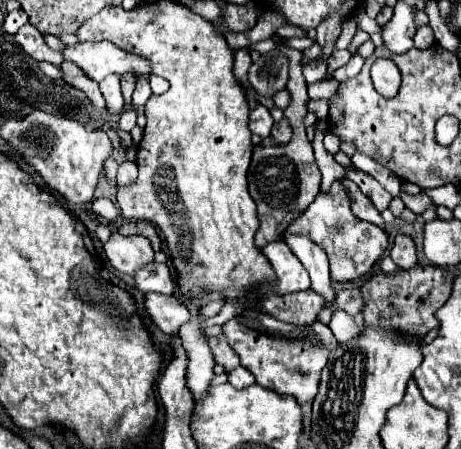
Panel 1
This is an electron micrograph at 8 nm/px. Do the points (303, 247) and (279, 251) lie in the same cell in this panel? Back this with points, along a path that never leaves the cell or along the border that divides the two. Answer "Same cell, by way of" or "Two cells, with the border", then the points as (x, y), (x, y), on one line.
Two cells, with the border (282, 239), (290, 246), (294, 255), (300, 259), (302, 265), (307, 269), (312, 288)

